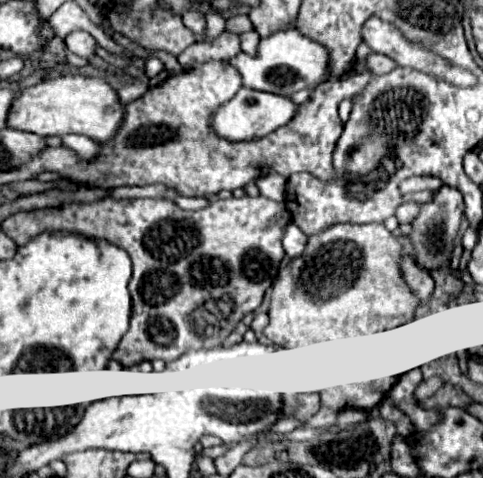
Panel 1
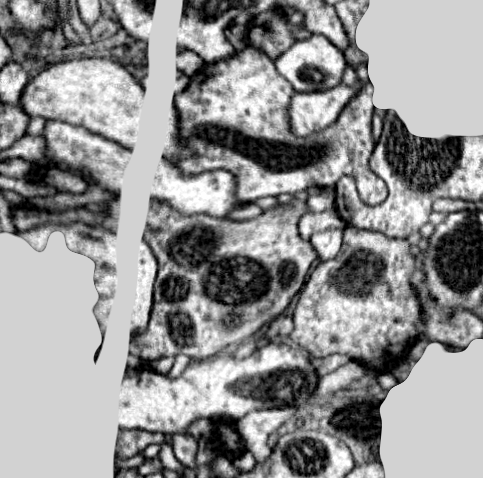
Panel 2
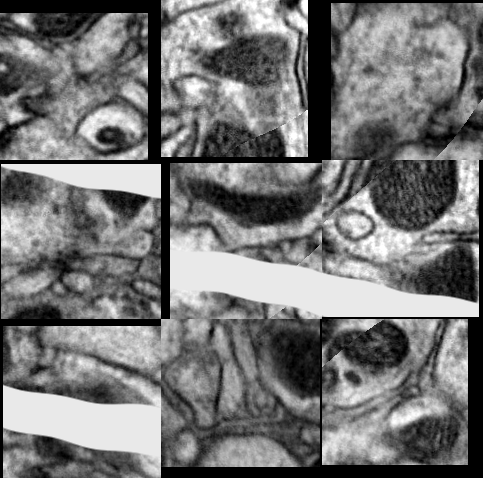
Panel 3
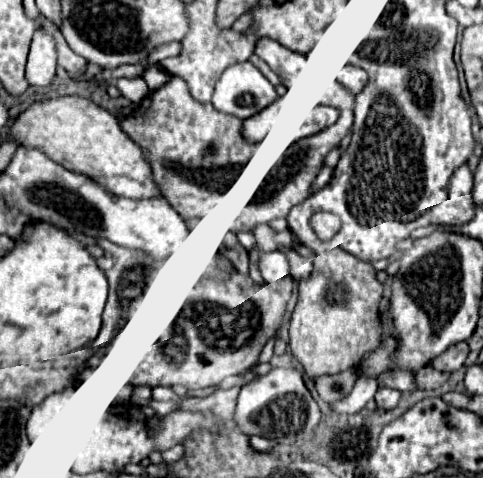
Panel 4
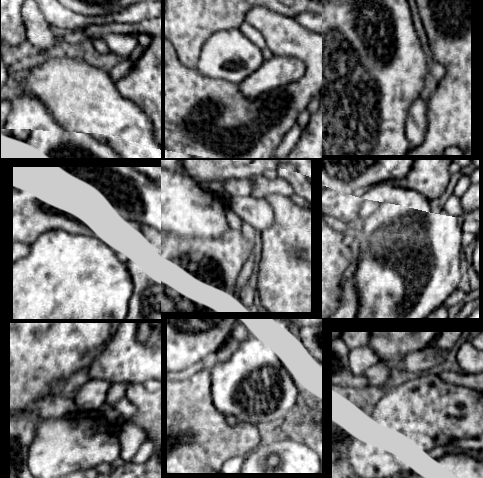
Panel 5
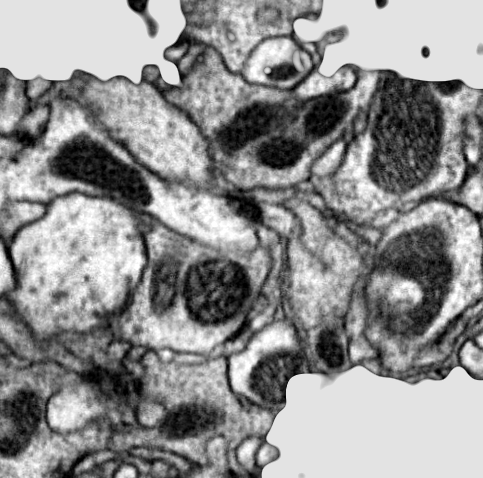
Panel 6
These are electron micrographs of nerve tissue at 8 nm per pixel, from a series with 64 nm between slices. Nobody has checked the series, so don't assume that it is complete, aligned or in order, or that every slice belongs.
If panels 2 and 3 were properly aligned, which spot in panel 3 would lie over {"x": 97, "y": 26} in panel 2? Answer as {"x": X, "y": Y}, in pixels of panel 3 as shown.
{"x": 258, "y": 400}

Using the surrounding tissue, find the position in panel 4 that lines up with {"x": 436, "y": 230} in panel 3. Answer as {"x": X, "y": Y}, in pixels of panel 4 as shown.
{"x": 429, "y": 223}

